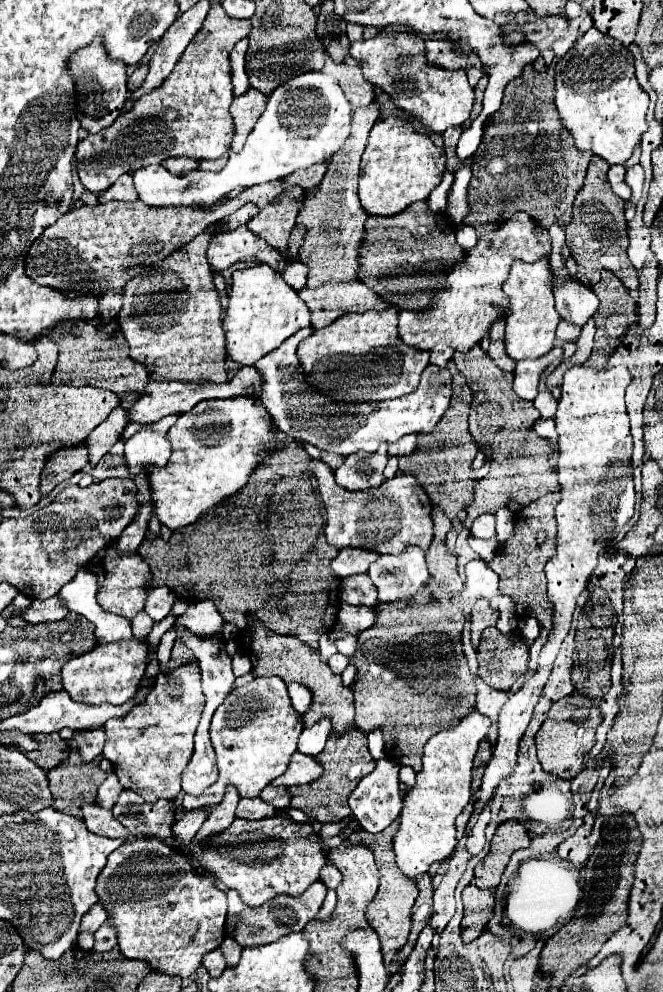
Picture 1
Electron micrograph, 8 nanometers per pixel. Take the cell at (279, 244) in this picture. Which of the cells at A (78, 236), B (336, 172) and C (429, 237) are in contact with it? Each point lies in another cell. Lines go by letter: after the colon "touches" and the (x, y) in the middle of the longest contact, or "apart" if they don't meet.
A: touches (272, 200)
B: touches (299, 207)
C: apart

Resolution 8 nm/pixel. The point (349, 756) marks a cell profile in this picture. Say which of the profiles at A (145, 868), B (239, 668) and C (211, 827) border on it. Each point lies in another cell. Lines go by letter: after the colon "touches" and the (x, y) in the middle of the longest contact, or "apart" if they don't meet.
A: apart
B: apart
C: apart

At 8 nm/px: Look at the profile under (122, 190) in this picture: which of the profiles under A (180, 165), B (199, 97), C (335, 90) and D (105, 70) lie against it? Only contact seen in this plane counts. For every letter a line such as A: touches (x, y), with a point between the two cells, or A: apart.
A: apart
B: touches (114, 182)
C: touches (134, 186)
D: apart

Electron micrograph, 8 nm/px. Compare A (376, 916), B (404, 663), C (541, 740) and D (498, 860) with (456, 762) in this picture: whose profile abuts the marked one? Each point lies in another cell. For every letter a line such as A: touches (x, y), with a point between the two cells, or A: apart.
A: touches (394, 855)
B: touches (437, 733)
C: apart
D: apart

